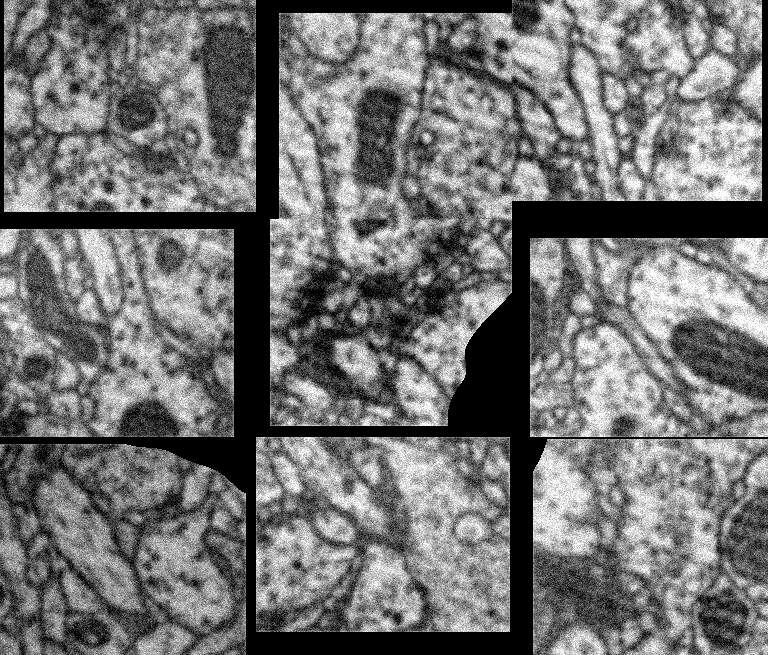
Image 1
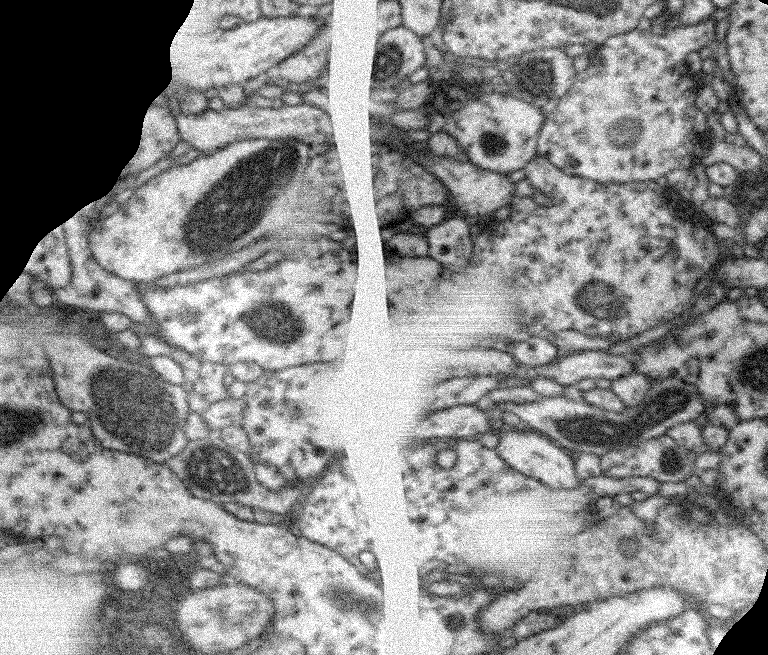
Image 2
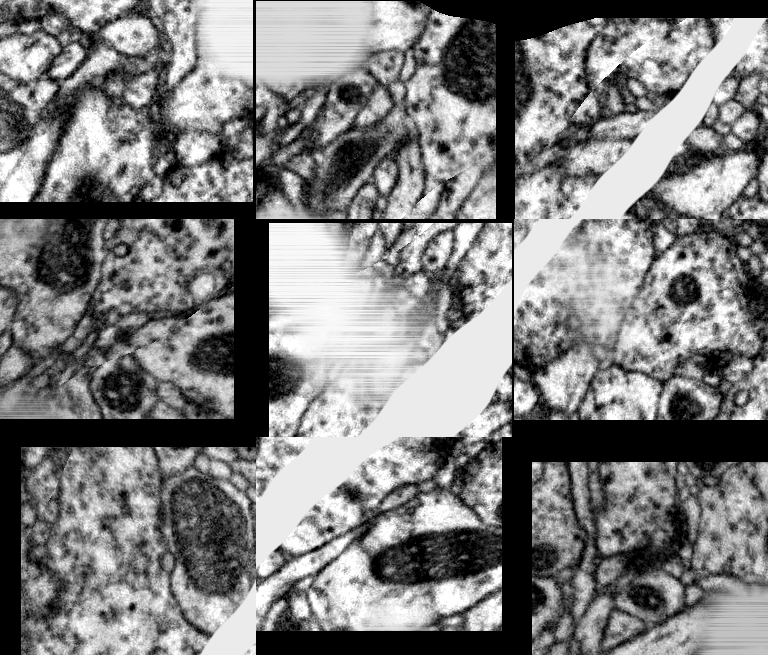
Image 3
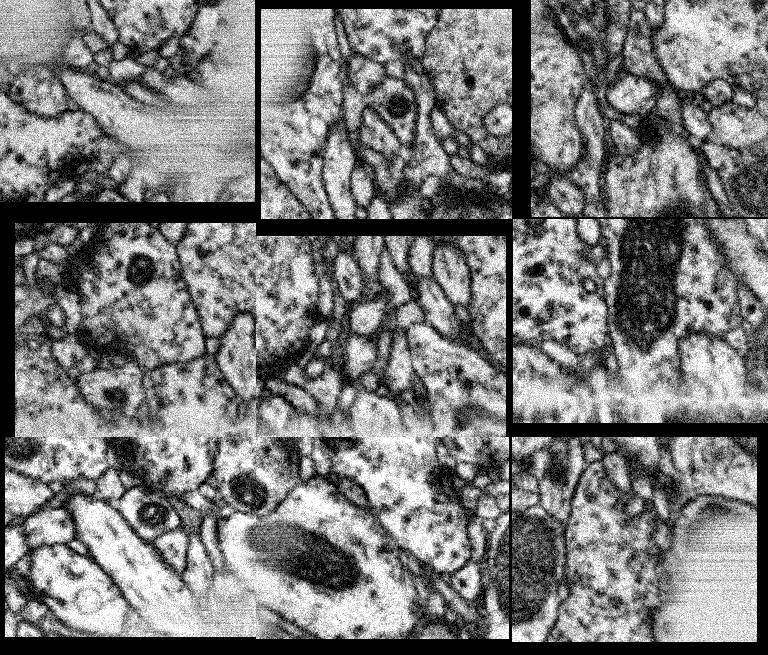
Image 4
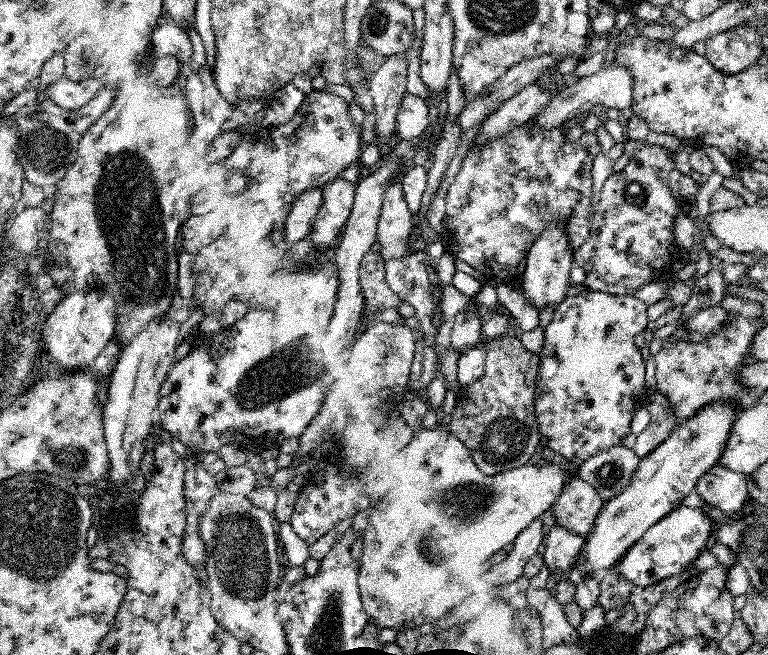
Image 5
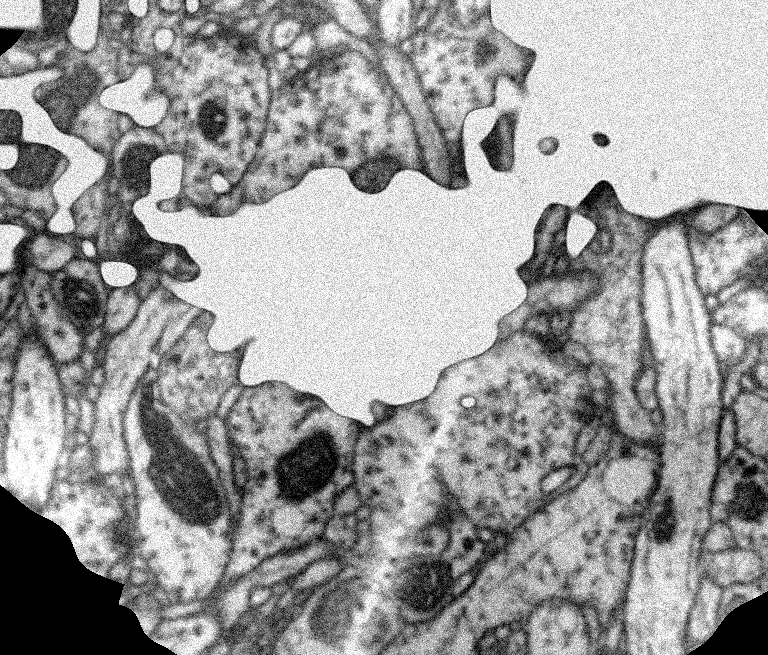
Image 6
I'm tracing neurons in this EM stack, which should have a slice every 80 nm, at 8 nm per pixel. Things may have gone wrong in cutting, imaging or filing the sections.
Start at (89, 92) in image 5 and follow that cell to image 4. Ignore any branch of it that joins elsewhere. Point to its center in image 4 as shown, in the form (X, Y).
(735, 128)

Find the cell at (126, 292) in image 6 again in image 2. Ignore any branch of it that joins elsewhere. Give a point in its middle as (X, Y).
(378, 102)

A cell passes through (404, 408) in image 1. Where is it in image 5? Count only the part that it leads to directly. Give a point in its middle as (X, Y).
(734, 51)

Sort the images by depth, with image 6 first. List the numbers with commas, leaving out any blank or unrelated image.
6, 2, 1, 3, 4, 5

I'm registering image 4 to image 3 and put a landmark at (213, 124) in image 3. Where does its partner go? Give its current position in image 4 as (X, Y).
(553, 167)

